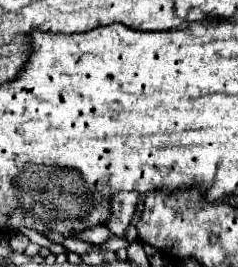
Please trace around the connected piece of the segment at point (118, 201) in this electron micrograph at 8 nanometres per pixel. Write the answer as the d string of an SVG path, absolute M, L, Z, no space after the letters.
M134 191L116 193L110 199L110 217L104 221L104 225L110 229L112 235L116 235L116 237L124 235L124 231L132 219L132 213L136 211L138 201L140 201L140 195Z

